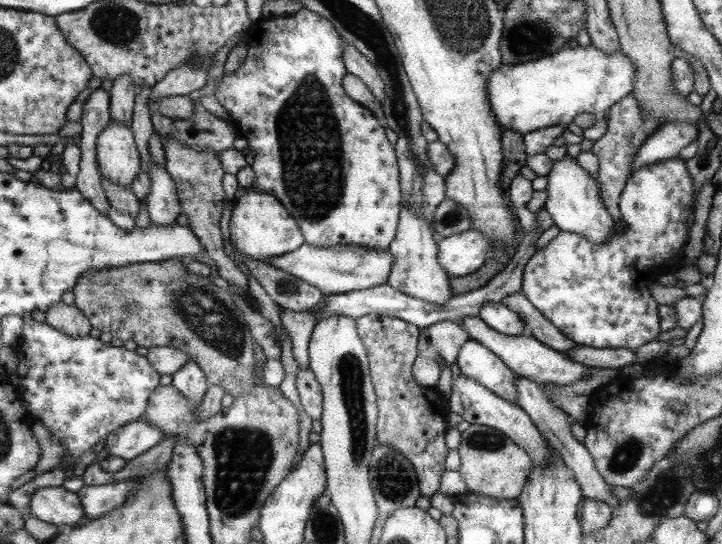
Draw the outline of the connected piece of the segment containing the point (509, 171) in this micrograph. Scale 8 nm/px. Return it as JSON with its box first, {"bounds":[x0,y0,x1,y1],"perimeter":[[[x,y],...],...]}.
{"bounds":[502,128,527,190],"perimeter":[[[502,128],[503,141],[503,174],[502,183],[508,190],[514,178],[520,174],[520,169],[527,164],[526,145],[522,134]]]}

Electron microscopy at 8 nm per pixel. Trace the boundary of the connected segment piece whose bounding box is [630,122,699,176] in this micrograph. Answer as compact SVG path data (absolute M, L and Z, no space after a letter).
M687 122L662 124L638 150L634 165L631 166L630 176L649 164L677 158L682 148L697 140L698 133L696 124Z

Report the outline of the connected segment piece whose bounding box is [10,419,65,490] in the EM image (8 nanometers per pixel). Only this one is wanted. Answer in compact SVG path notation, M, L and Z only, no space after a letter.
M40 419L36 421L36 438L40 438L40 446L44 446L44 462L40 462L40 466L36 466L36 470L29 470L28 474L24 474L24 478L16 478L10 489L14 490L30 480L34 479L36 475L43 472L53 470L63 460L65 450L52 437L51 432L44 426Z

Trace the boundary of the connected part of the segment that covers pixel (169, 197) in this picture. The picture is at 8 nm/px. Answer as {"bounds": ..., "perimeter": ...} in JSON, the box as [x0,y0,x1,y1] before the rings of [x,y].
{"bounds":[145,160,183,226],"perimeter":[[[152,160],[151,189],[145,202],[150,220],[153,224],[170,226],[177,224],[178,216],[182,214],[183,205],[180,202],[179,192],[176,192],[176,183],[167,171]]]}

